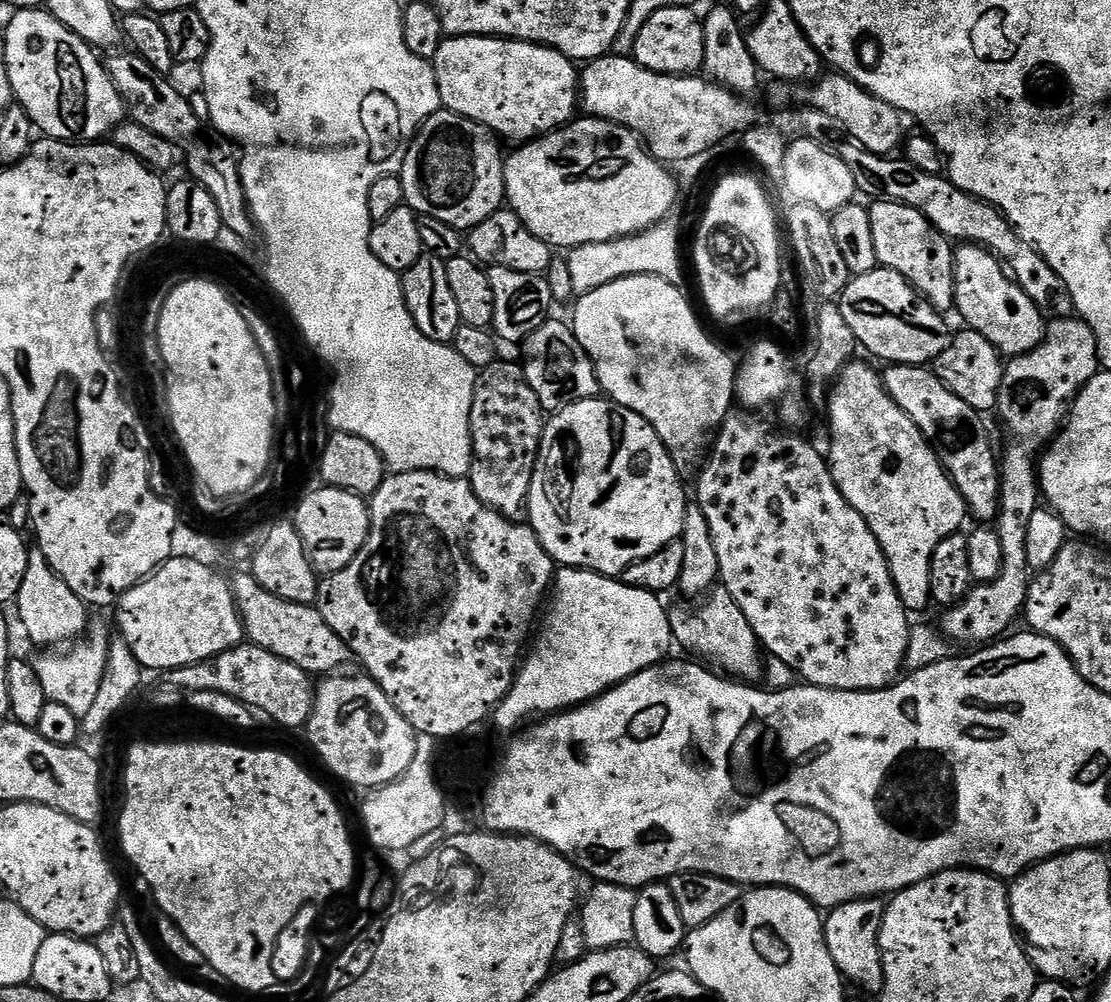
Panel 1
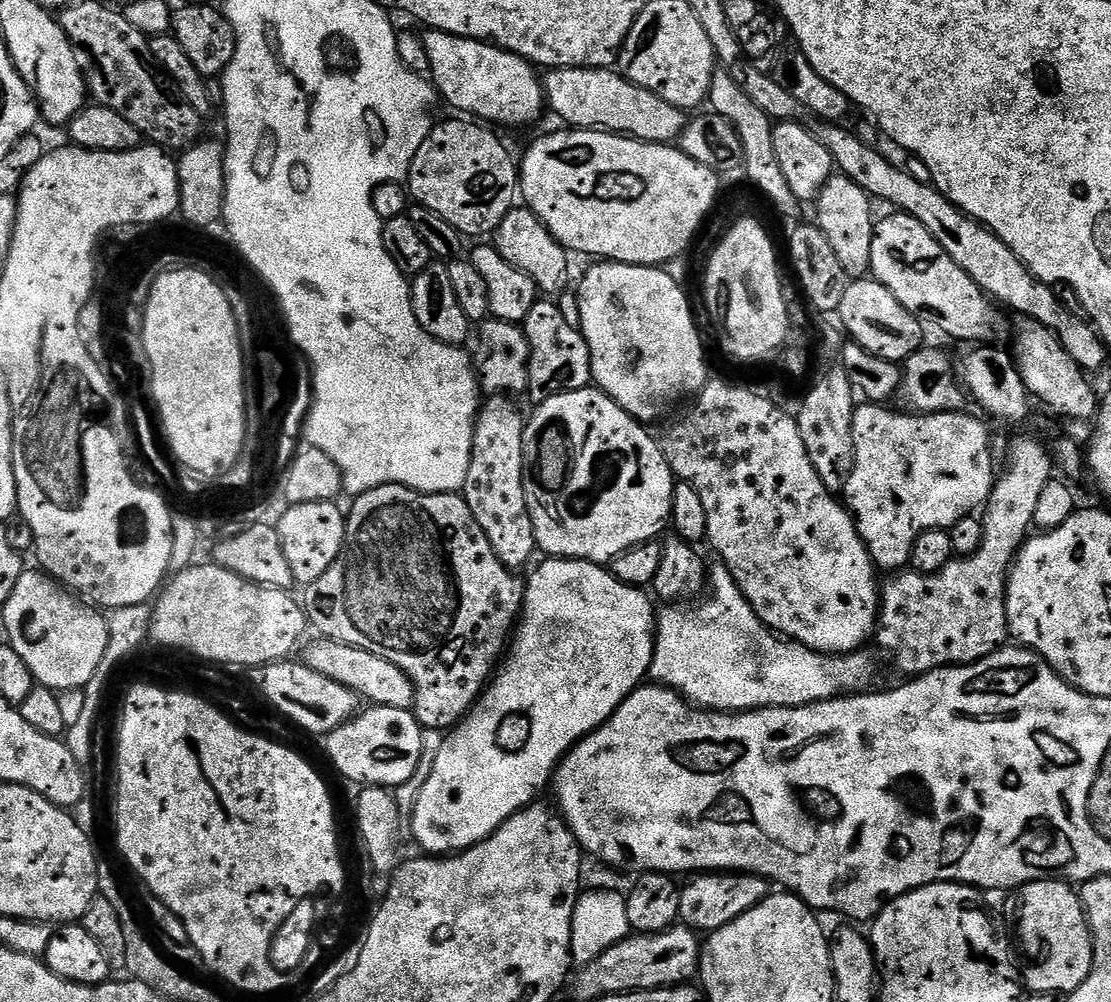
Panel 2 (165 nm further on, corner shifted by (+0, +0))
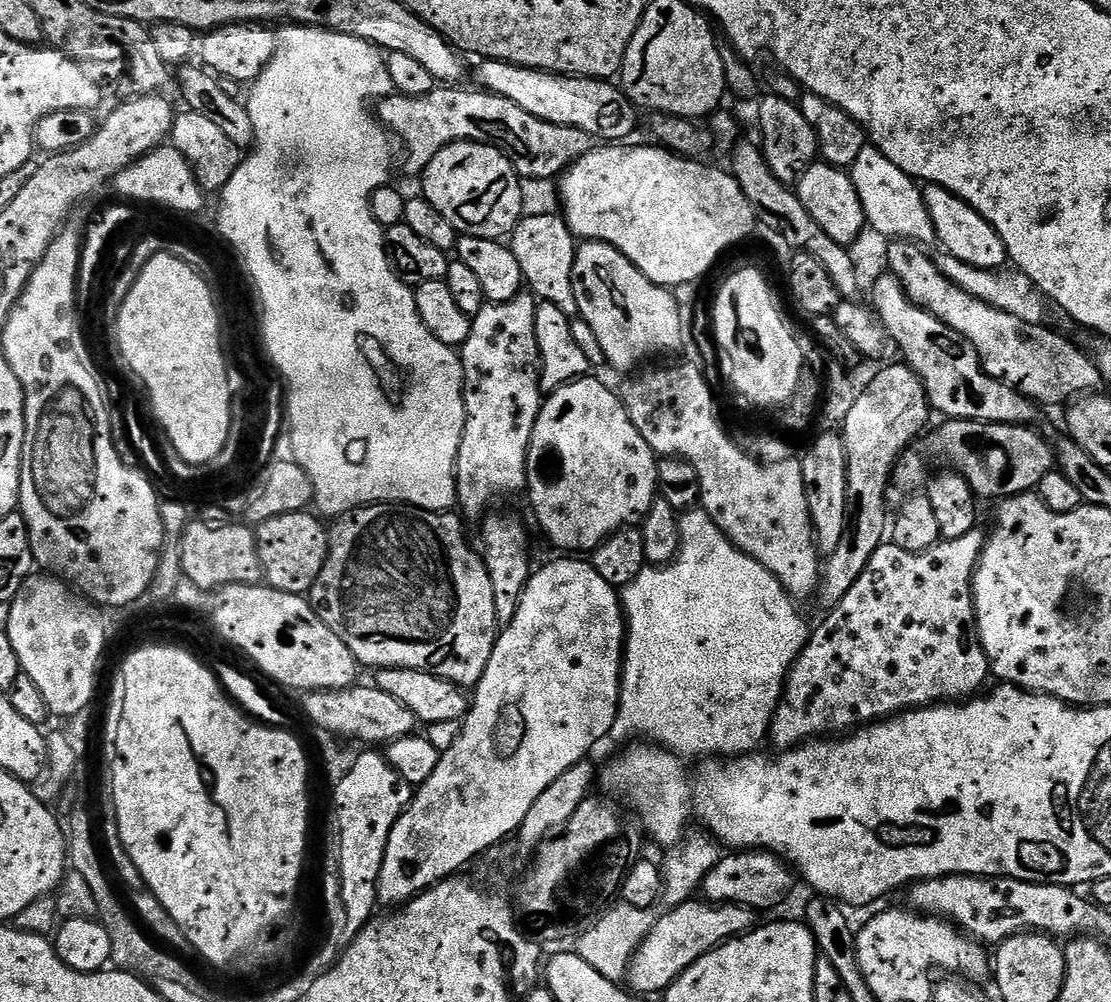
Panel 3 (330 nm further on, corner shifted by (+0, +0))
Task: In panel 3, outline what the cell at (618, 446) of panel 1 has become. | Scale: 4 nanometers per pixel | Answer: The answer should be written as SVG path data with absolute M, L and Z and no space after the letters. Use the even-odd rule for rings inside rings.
M581 378L574 380L570 384L563 384L557 392L551 393L541 403L540 413L536 419L536 425L530 438L528 447L528 487L526 496L532 499L532 508L536 511L536 520L540 523L542 531L548 535L548 540L552 544L557 544L560 548L565 548L568 554L588 554L600 545L608 536L612 536L620 528L636 526L643 521L644 515L652 508L652 503L658 498L658 485L656 482L656 465L658 457L652 451L651 446L638 434L634 422L630 422L630 414L625 410L624 404L615 391L612 392L600 380L593 378Z

